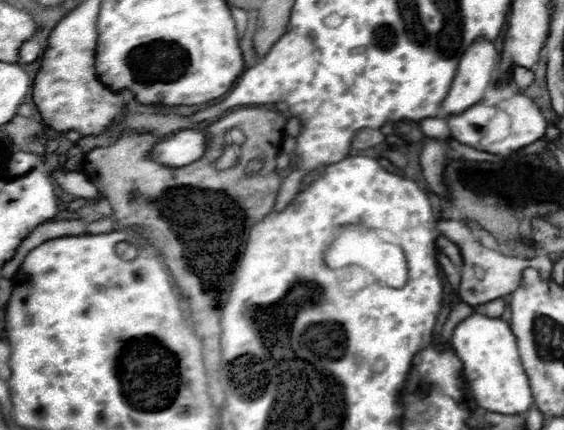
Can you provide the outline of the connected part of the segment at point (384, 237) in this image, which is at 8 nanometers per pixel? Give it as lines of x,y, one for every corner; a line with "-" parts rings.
351,227
341,229
329,251
325,253
325,263
329,267
347,267
347,265
359,265
367,269
377,281
387,283
389,287
403,287
407,281
407,261
405,253
399,245
399,239
385,229
369,229
357,231

